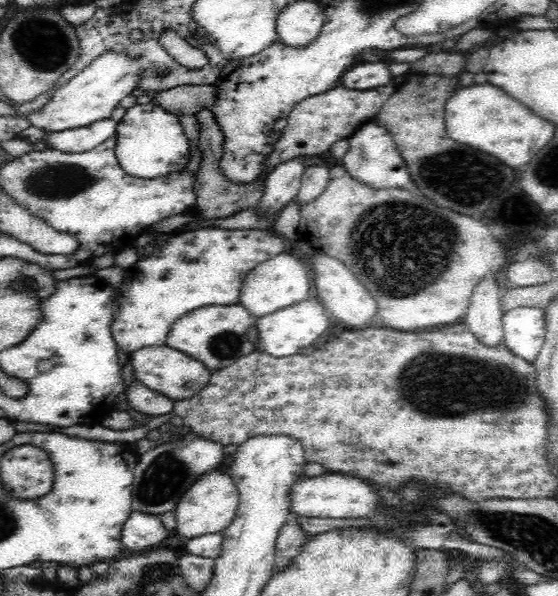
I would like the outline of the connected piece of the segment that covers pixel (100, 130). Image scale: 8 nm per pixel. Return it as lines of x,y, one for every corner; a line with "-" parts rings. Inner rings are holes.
104,118
77,129
47,133
45,138
49,148
66,153
86,152
113,137
116,124
112,118

